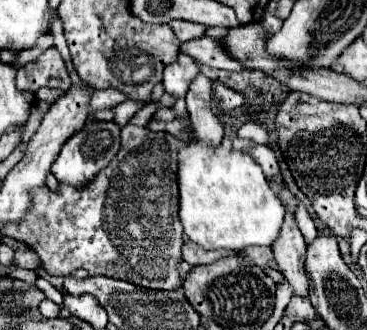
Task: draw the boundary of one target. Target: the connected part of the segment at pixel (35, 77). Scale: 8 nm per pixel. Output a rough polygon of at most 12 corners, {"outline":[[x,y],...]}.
{"outline":[[55,47],[17,69],[17,89],[67,91],[71,79]]}

